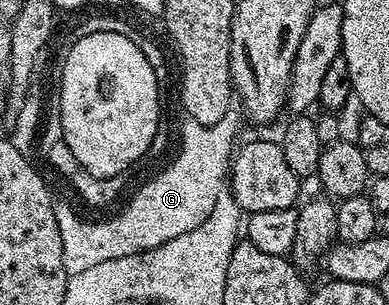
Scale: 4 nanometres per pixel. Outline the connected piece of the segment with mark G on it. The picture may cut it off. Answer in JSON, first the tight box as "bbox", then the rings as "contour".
{"bbox":[54,110,237,275],"contour":[[[231,110],[214,124],[185,122],[181,128],[181,153],[154,180],[147,181],[130,198],[129,205],[106,224],[88,224],[73,213],[71,205],[54,203],[59,234],[63,238],[63,266],[69,275],[99,266],[99,262],[111,262],[111,258],[127,258],[127,254],[163,246],[163,242],[171,242],[179,234],[191,234],[195,226],[203,226],[215,210],[215,198],[226,187],[231,172],[233,143],[237,140],[236,115]]]}

